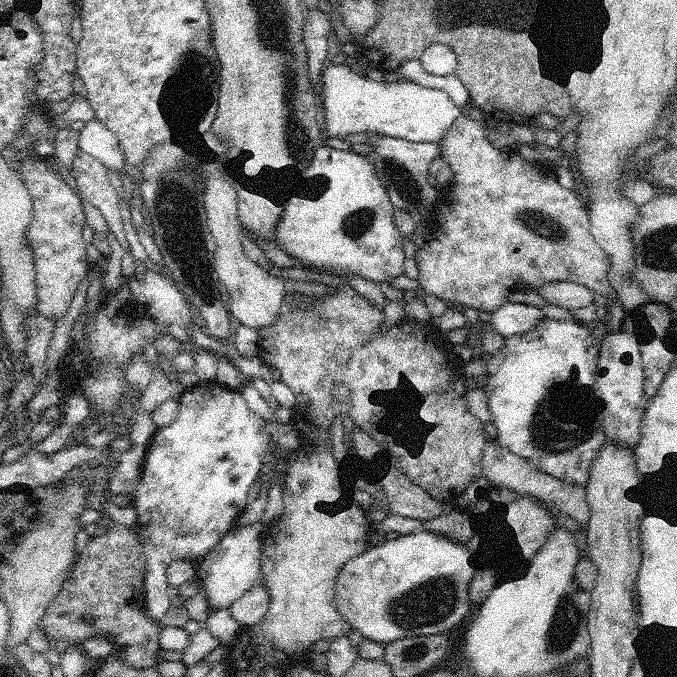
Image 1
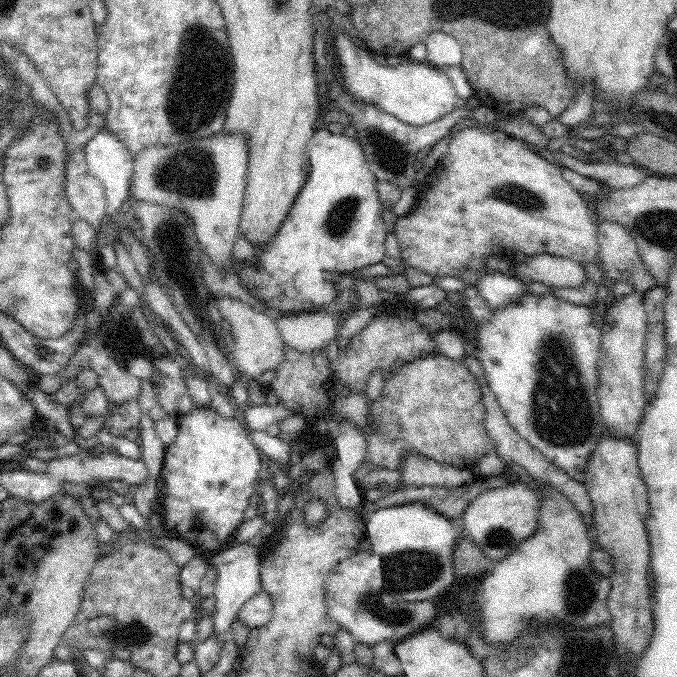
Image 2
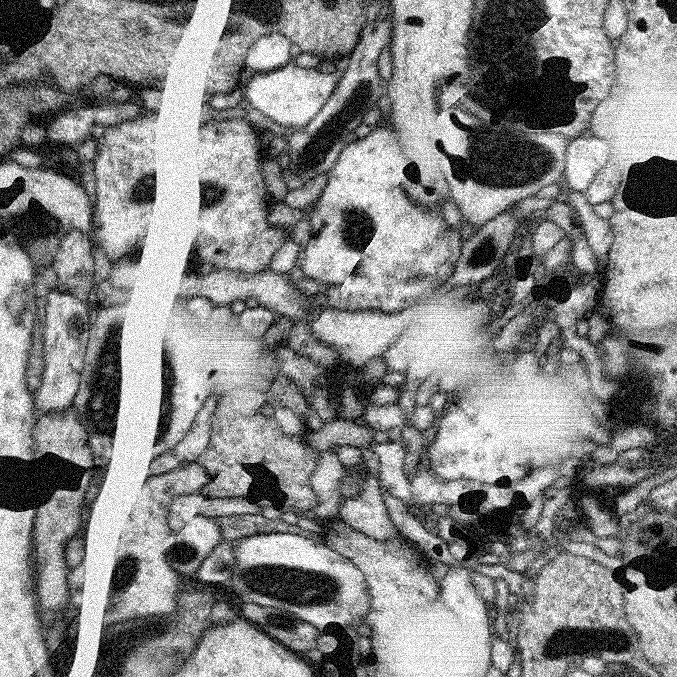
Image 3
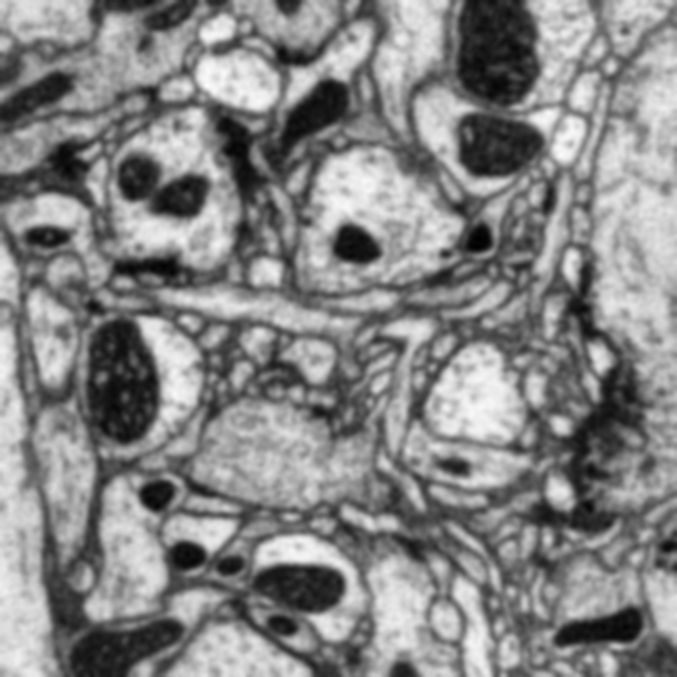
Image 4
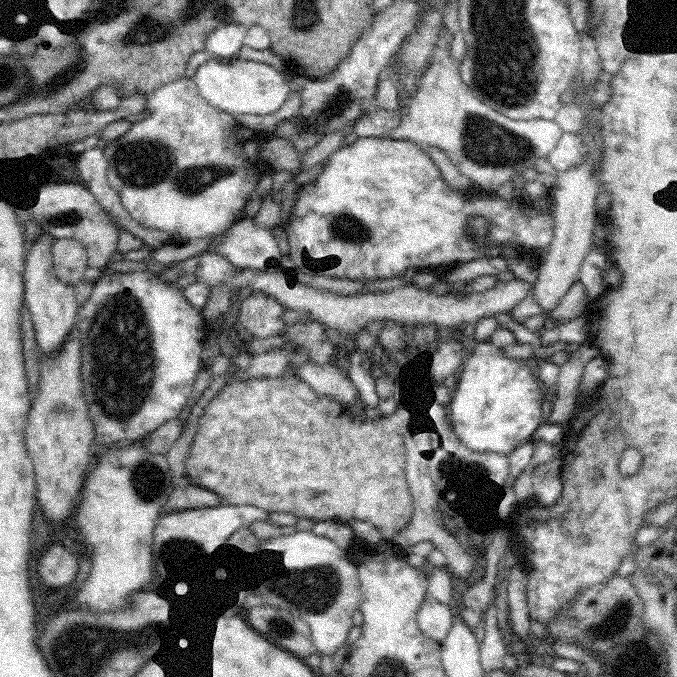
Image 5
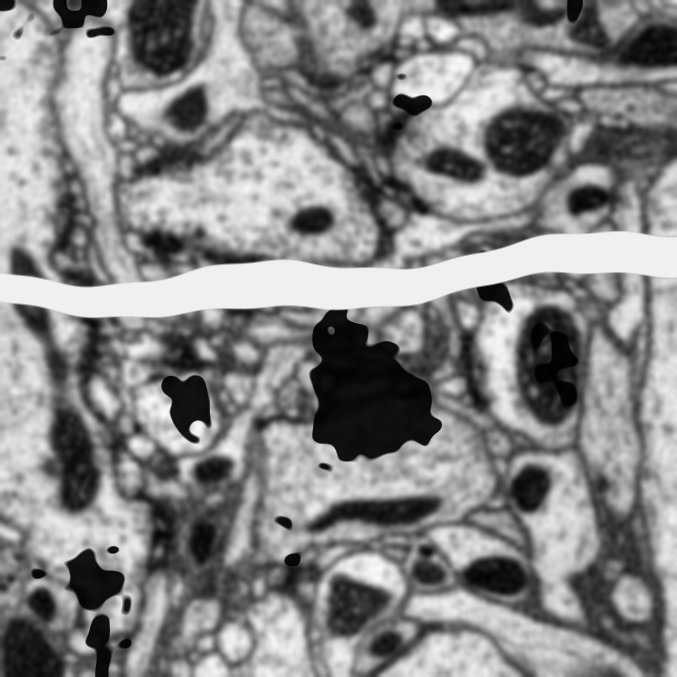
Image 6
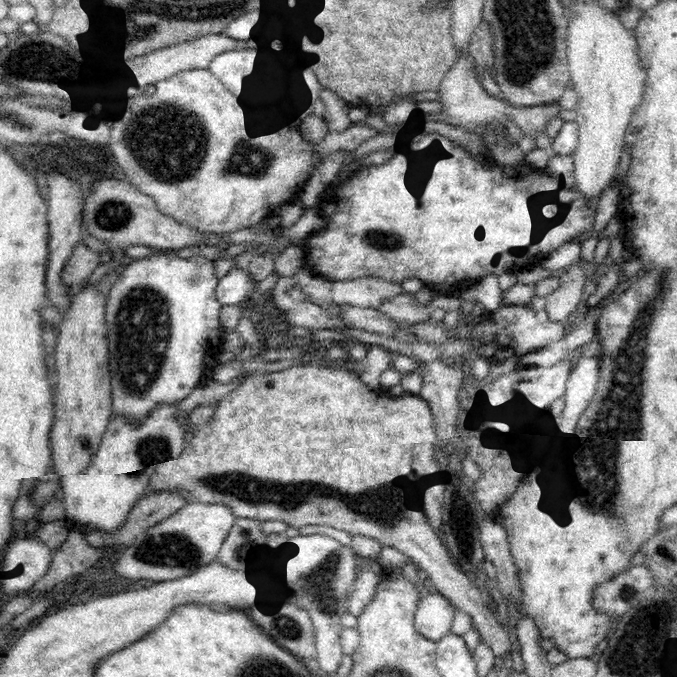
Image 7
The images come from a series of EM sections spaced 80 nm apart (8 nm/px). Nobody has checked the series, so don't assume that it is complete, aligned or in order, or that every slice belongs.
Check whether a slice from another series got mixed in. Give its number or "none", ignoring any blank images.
none

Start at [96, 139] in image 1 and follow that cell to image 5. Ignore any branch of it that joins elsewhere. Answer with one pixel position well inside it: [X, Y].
[572, 150]

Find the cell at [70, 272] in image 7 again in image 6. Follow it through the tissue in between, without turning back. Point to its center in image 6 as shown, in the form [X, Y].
[603, 284]

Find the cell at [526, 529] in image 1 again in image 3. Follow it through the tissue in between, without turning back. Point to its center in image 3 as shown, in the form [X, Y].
[186, 537]

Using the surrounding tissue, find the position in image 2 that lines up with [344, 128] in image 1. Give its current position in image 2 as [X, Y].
[349, 112]

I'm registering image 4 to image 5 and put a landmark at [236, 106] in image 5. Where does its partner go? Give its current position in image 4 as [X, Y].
[229, 94]

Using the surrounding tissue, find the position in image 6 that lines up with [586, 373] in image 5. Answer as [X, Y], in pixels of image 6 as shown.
[97, 386]

